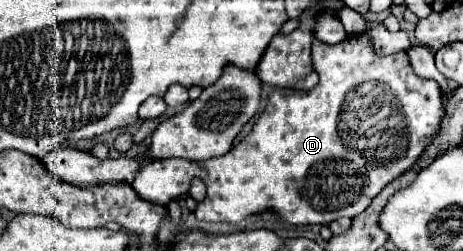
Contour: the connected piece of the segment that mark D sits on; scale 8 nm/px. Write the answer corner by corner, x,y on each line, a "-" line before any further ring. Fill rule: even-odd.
365,35
347,37
337,45
315,39
311,45
311,59
319,83
311,91
275,89
269,93
267,107
251,133
229,153
199,163
189,159
146,162
143,155
138,155
143,164
133,181
133,189
145,201
166,206
179,196
187,195
191,181
197,177
207,185
207,197
197,205
197,219
201,221
237,223
247,215
267,209
275,211
291,225
327,225
339,217
353,219
363,213
387,183
413,169
437,137
445,115
441,89
435,81
423,79
413,71
407,51
377,57

